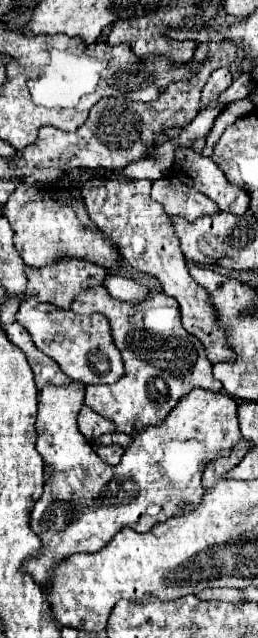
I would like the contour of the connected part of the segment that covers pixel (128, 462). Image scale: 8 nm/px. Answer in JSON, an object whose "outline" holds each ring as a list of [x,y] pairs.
{"outline":[[[71,382],[67,386],[45,386],[43,390],[39,390],[39,412],[35,424],[37,450],[45,462],[51,462],[53,476],[45,482],[43,496],[35,502],[31,512],[31,530],[35,530],[41,540],[39,558],[27,558],[27,562],[23,562],[23,570],[27,570],[27,574],[31,574],[31,578],[35,578],[35,582],[39,582],[41,586],[47,584],[49,572],[63,558],[77,552],[99,552],[123,528],[133,528],[135,532],[149,532],[155,524],[165,522],[175,514],[193,510],[193,506],[199,506],[199,502],[203,500],[201,476],[207,464],[219,456],[231,454],[231,450],[241,440],[237,402],[225,392],[209,392],[203,388],[195,388],[179,400],[167,420],[137,434],[117,466],[109,466],[93,452],[91,444],[77,428],[77,414],[83,406],[83,394],[85,386],[79,382]]]}

